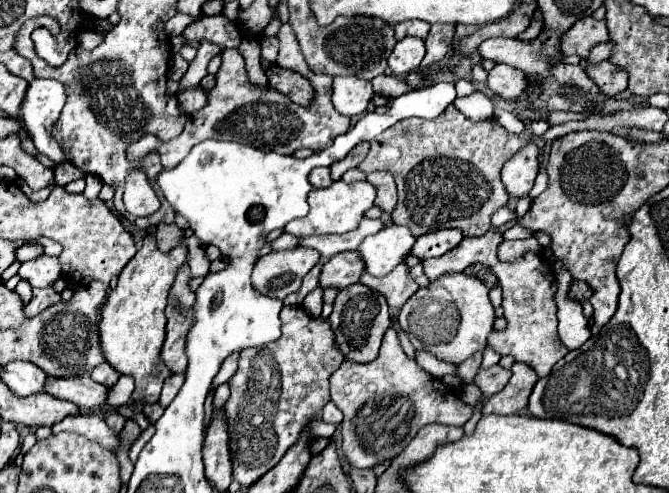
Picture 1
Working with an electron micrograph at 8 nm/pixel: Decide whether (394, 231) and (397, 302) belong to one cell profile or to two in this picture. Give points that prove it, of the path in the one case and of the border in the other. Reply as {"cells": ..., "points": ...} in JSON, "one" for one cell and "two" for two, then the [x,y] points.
{"cells":"two","points":[[365,272],[374,277],[383,277],[391,273],[392,269],[396,268],[396,265],[404,262]]}

